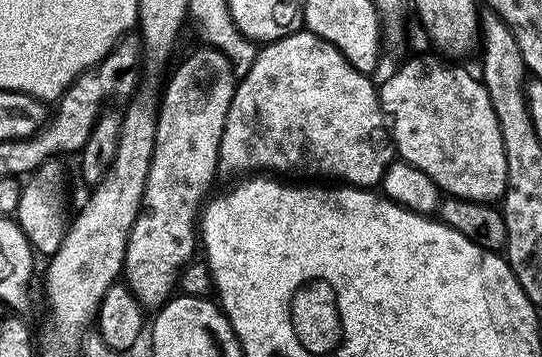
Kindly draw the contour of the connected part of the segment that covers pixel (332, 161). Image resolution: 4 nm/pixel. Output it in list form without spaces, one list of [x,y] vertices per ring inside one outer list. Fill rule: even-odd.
[[[298,29],[293,32],[292,35],[284,35],[282,39],[276,39],[273,43],[266,43],[264,46],[260,48],[257,52],[257,56],[255,57],[255,65],[251,65],[251,69],[247,72],[244,72],[240,76],[239,82],[234,86],[233,96],[231,97],[231,109],[227,109],[227,121],[223,125],[223,137],[221,138],[221,148],[219,149],[219,157],[217,158],[217,166],[220,168],[222,172],[225,171],[245,171],[241,173],[257,173],[257,172],[265,172],[265,173],[280,173],[285,177],[293,177],[289,175],[326,175],[326,180],[336,181],[341,185],[348,185],[350,187],[360,187],[362,189],[373,189],[378,186],[381,182],[381,178],[383,177],[383,173],[388,169],[390,163],[393,162],[395,158],[395,148],[391,142],[391,136],[389,133],[389,129],[387,126],[387,120],[385,115],[381,112],[381,97],[378,91],[378,88],[373,87],[374,80],[370,78],[368,75],[364,75],[363,73],[359,73],[359,69],[355,69],[353,66],[348,63],[348,61],[343,57],[343,53],[339,53],[339,49],[335,49],[335,45],[331,45],[327,41],[323,41],[317,35],[314,35],[312,31],[308,29]]]

